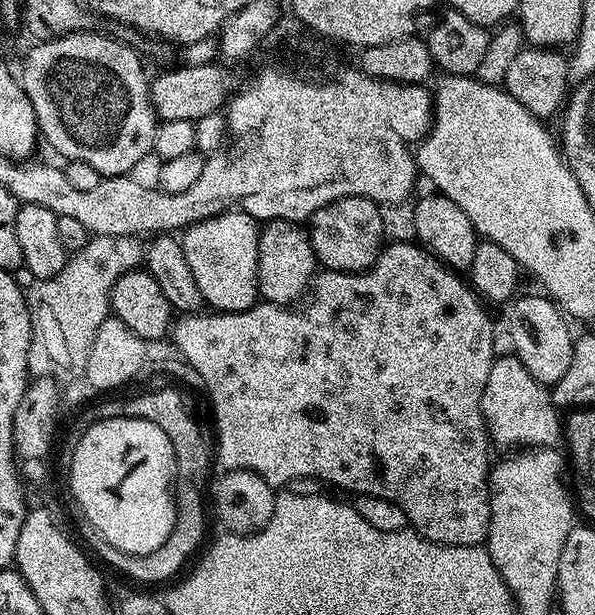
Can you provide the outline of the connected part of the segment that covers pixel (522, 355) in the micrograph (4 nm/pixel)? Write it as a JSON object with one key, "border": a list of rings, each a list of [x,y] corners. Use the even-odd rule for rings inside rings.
{"border":[[[520,294],[510,304],[511,316],[507,319],[507,331],[511,334],[510,350],[519,358],[521,365],[525,365],[533,381],[550,389],[557,381],[561,381],[561,376],[569,370],[576,336],[571,335],[572,324],[568,316],[560,311],[559,304],[546,294],[538,294]]]}

